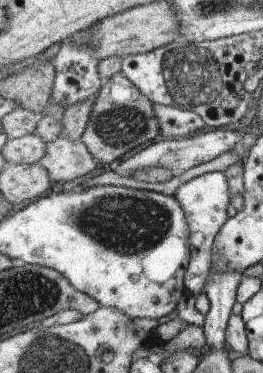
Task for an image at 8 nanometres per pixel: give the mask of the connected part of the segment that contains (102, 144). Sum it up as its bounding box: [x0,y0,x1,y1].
[81,74,161,164]

